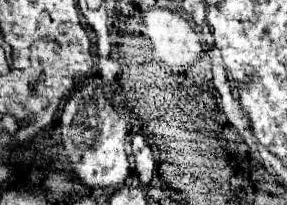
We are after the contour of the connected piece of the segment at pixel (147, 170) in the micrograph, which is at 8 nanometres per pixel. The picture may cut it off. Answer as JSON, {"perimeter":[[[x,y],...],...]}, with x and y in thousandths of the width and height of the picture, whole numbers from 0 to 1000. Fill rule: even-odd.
{"perimeter":[[[491,654],[463,663],[463,761],[470,761],[470,790],[477,790],[477,859],[491,878],[498,907],[512,907],[533,868],[533,839],[547,820],[540,800],[540,761],[533,761],[533,732],[526,712],[505,693],[505,673],[491,673]]]}

